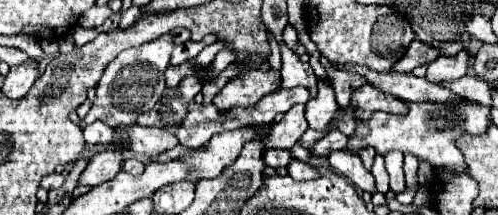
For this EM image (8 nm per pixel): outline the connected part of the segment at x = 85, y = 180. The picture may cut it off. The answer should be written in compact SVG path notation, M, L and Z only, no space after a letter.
M108 149L104 153L98 153L94 155L86 169L82 171L80 175L80 181L78 185L86 185L86 187L96 187L104 181L110 181L116 171L122 167L122 155L120 155L120 149Z

